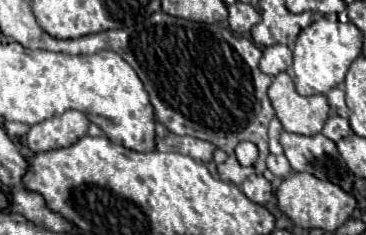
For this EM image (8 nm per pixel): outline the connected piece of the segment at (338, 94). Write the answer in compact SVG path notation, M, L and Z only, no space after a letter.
M334 88L334 90L330 90L330 94L327 95L327 99L328 102L330 102L330 106L338 110L338 114L340 114L340 116L348 116L348 114L350 114L350 110L346 108L344 90L340 90L340 88Z

